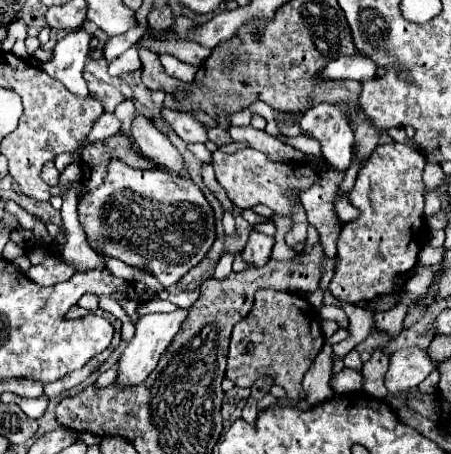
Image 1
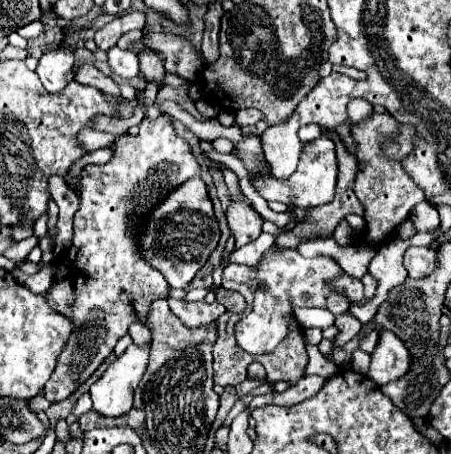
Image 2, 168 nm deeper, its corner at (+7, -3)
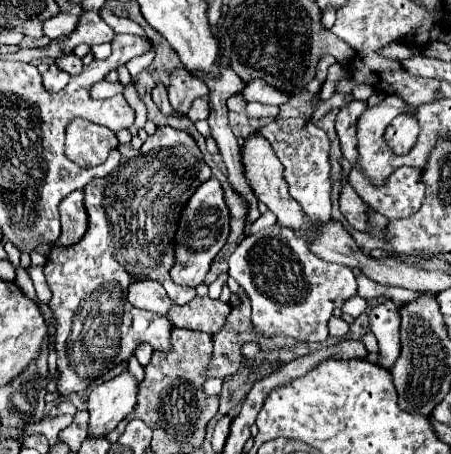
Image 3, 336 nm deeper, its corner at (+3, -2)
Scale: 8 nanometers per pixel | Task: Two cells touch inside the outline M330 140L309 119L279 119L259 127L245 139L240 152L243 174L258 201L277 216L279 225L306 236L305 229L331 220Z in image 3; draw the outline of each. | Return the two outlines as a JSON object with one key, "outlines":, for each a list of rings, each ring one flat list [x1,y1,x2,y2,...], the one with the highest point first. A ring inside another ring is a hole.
{"outlines":[[[279,119,257,130,260,135,268,138,269,144,277,154,284,168,290,197,297,201,303,216,309,225,321,226,331,220,331,187,330,181,330,140,327,133,314,125,309,119]],[[253,132,249,137,245,139,245,143,240,147,243,174,245,174,246,180,249,183,249,187,257,197,258,201,264,203,269,210,277,216,279,225,294,229,296,232,300,232,306,236,308,231,305,229,310,228,306,216,303,216,301,207,297,204,297,201,290,197,288,193,287,181,284,178,284,168,277,154,273,151,269,140,263,137,259,132]]]}

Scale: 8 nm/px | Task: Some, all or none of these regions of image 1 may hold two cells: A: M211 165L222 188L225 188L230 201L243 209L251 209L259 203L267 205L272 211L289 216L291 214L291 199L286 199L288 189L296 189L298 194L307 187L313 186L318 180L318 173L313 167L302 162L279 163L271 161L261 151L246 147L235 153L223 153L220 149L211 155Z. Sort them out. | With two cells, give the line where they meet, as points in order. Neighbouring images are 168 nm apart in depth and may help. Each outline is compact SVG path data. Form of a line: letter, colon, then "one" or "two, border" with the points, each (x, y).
A: one

